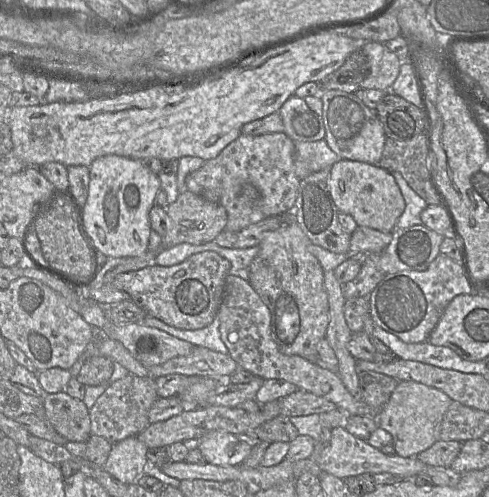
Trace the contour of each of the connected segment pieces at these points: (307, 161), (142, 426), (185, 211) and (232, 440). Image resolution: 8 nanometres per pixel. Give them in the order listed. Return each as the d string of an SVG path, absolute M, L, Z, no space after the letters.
M325 139L315 142L293 141L295 145L295 174L302 180L309 174L330 169L342 158L334 153Z
M128 374L110 384L89 409L91 434L115 443L143 432L151 424L149 411L159 398L154 380L151 377Z
M190 191L179 194L177 200L165 209L168 214L168 230L162 237L162 249L181 243L203 245L212 242L225 229L228 221L227 211L222 205L206 200Z
M212 431L201 436L196 446L205 462L217 466L239 466L251 453L252 447L240 441L236 435Z

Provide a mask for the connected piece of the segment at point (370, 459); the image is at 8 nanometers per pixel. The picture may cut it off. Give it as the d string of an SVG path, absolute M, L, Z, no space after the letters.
M343 425L331 430L330 442L322 450L317 459L317 464L321 471L334 475L342 480L364 473L372 475L390 473L402 479L407 479L416 475L424 475L425 467L429 466L419 461L416 457L403 458L398 455L385 455L379 449L369 445L367 441L350 434Z

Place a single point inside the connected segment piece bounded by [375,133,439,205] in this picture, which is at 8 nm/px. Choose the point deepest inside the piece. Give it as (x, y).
(409, 158)

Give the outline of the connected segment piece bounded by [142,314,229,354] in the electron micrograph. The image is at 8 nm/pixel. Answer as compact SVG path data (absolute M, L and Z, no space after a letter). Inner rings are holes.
M218 314L211 324L197 330L178 329L176 327L169 326L163 321L152 316L146 316L143 319L142 323L146 326L162 330L178 339L187 341L197 347L204 347L222 354L229 354L228 348L221 339L219 330L220 320L218 318Z

